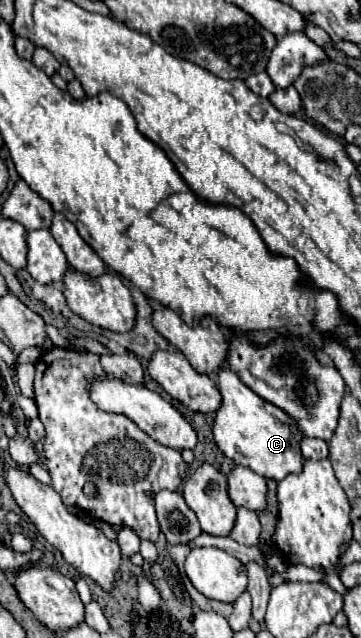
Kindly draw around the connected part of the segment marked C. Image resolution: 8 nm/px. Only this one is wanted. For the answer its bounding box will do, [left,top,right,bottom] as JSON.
[213,365,303,481]

